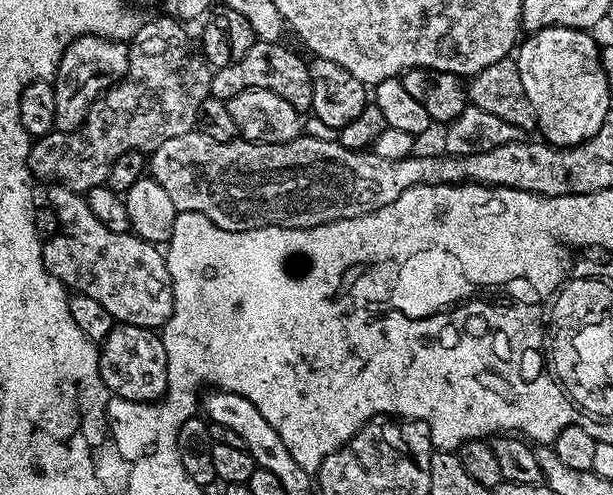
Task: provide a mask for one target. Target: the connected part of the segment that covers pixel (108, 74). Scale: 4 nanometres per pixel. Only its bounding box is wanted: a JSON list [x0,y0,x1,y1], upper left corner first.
[52,37,130,133]

